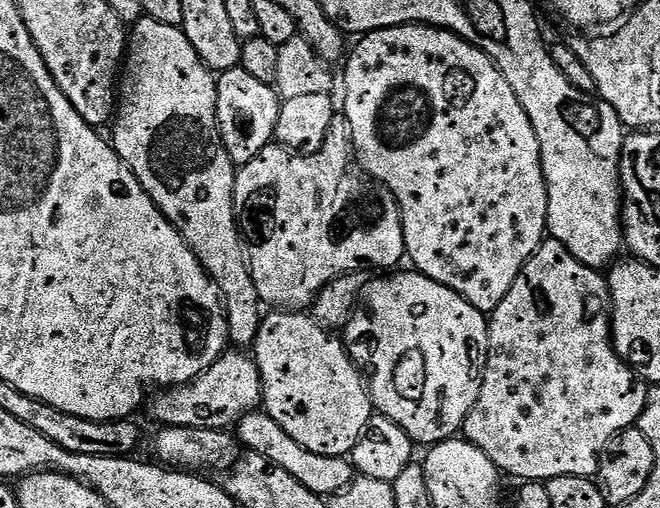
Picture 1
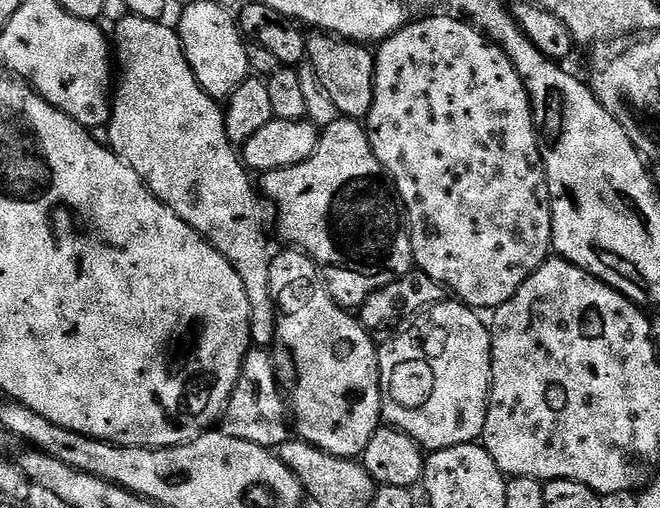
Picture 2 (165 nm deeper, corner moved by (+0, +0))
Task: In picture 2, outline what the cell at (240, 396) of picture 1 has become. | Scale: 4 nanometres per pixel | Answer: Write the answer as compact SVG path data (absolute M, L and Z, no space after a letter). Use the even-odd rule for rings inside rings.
M250 350L242 362L242 370L238 374L238 382L230 394L222 417L222 431L230 438L242 438L242 442L254 442L269 450L279 449L290 439L290 405L276 380L276 371L272 365L271 355L267 351Z

